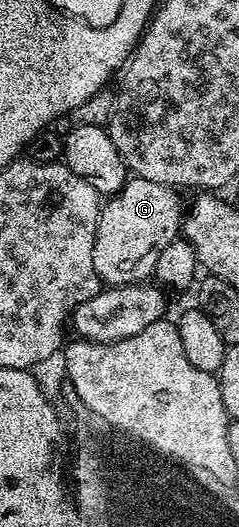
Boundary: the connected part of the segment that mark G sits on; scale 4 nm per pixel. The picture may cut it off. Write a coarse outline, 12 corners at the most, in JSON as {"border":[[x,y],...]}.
{"border":[[130,176],[101,203],[92,264],[137,286],[179,237],[173,186]]}

